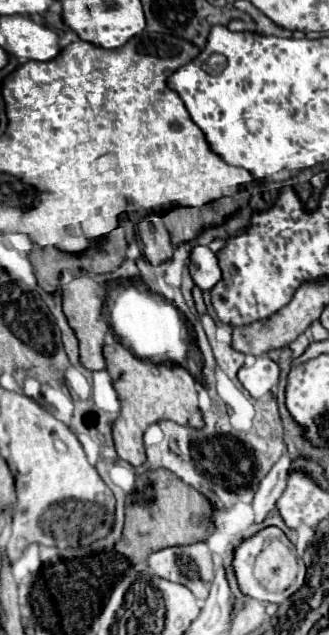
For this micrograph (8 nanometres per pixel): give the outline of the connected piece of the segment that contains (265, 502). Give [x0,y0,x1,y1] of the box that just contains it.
[253,453,291,523]

